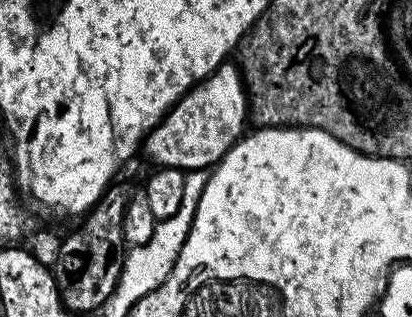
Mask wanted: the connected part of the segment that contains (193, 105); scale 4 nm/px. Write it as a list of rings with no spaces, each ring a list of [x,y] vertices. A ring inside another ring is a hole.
[[[231,61],[220,63],[216,71],[212,71],[206,79],[195,84],[186,95],[180,97],[174,107],[163,116],[161,122],[146,136],[145,151],[153,162],[160,168],[178,168],[184,173],[195,173],[199,169],[195,163],[204,163],[207,168],[211,165],[207,159],[214,159],[219,155],[219,151],[227,154],[227,150],[239,142],[245,134],[248,119],[249,123],[249,91],[245,86],[245,75],[231,64]]]

